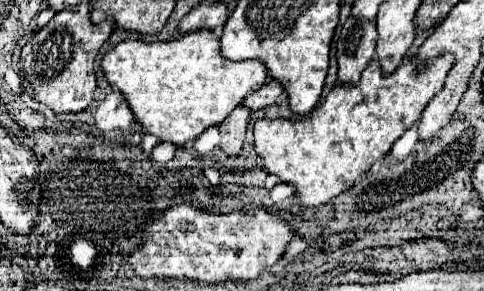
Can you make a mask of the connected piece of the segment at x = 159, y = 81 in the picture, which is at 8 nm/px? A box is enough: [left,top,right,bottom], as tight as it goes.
[102,29,268,145]

